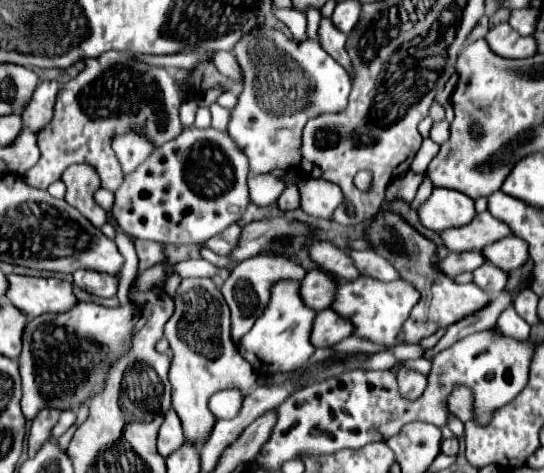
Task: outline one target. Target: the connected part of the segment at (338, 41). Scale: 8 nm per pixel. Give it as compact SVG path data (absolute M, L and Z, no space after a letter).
M324 18L322 24L320 24L320 44L322 44L322 48L324 48L340 66L344 66L344 68L348 70L348 74L352 76L354 66L352 66L350 56L348 56L348 52L346 52L346 48L344 48L346 36L344 36L338 28L334 28L328 18Z

